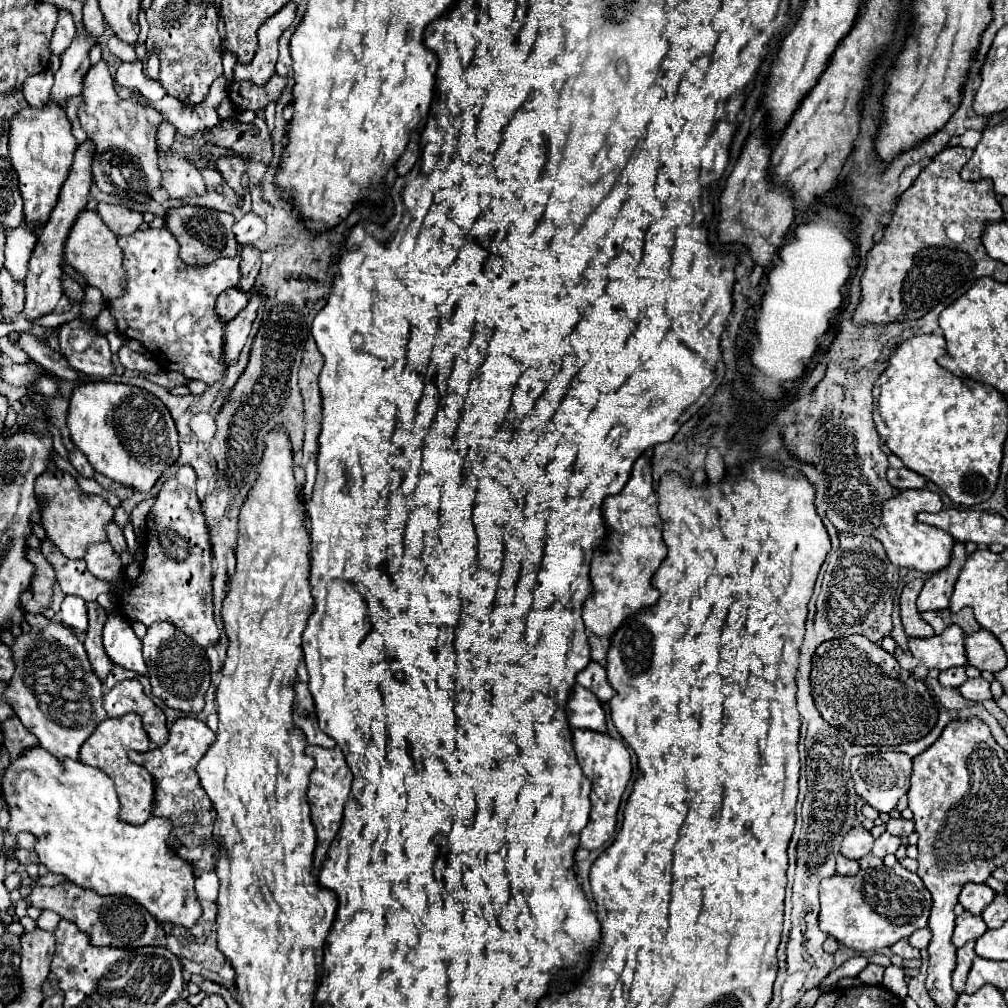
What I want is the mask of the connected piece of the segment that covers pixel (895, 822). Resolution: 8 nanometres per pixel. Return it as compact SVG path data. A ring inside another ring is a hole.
M889 819L885 827L889 833L893 833L897 837L909 837L915 831L913 821L907 821L907 819Z

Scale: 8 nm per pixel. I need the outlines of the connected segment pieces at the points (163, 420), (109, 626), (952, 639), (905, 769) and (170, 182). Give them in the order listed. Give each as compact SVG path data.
M109 381L79 385L71 397L67 425L75 447L85 453L85 457L89 459L97 473L135 491L149 491L163 475L163 471L171 469L179 457L179 433L171 413L161 403L161 399L133 385Z
M109 615L103 627L103 647L115 665L147 675L147 665L141 653L141 639L135 635L131 623L121 615Z
M949 625L941 635L933 635L929 639L909 639L909 649L919 665L927 669L951 669L951 667L967 667L965 655L965 635L961 627Z
M875 753L875 755L857 755L851 759L851 773L855 781L855 791L879 813L889 813L897 807L901 795L909 791L913 759L905 753Z
M167 151L165 157L159 157L159 169L163 171L161 187L169 193L169 197L179 199L207 193L207 185L199 169L195 169L189 161L177 157L173 151Z

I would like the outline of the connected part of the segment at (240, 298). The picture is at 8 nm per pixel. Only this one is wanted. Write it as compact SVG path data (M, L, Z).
M231 287L229 291L223 291L221 297L217 299L217 313L221 319L231 321L247 303L249 303L249 293Z

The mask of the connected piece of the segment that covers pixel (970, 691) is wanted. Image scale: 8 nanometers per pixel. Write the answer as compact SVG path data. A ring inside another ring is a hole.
M977 677L977 679L967 679L961 687L959 687L961 695L969 701L985 701L985 699L991 699L991 689L989 689L989 683L983 679L983 677Z

